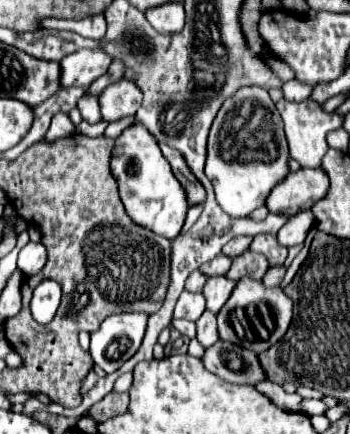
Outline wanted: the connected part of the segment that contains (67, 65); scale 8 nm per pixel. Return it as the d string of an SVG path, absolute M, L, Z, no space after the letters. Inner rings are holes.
M81 49L65 55L61 65L61 87L89 87L97 77L101 77L111 59L101 49Z

